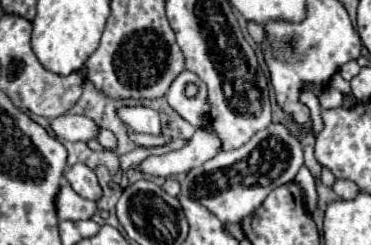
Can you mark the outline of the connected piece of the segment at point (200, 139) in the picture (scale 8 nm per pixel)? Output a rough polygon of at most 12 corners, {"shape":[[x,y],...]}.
{"shape":[[199,128],[187,146],[147,156],[135,170],[173,176],[201,166],[221,142]]}

